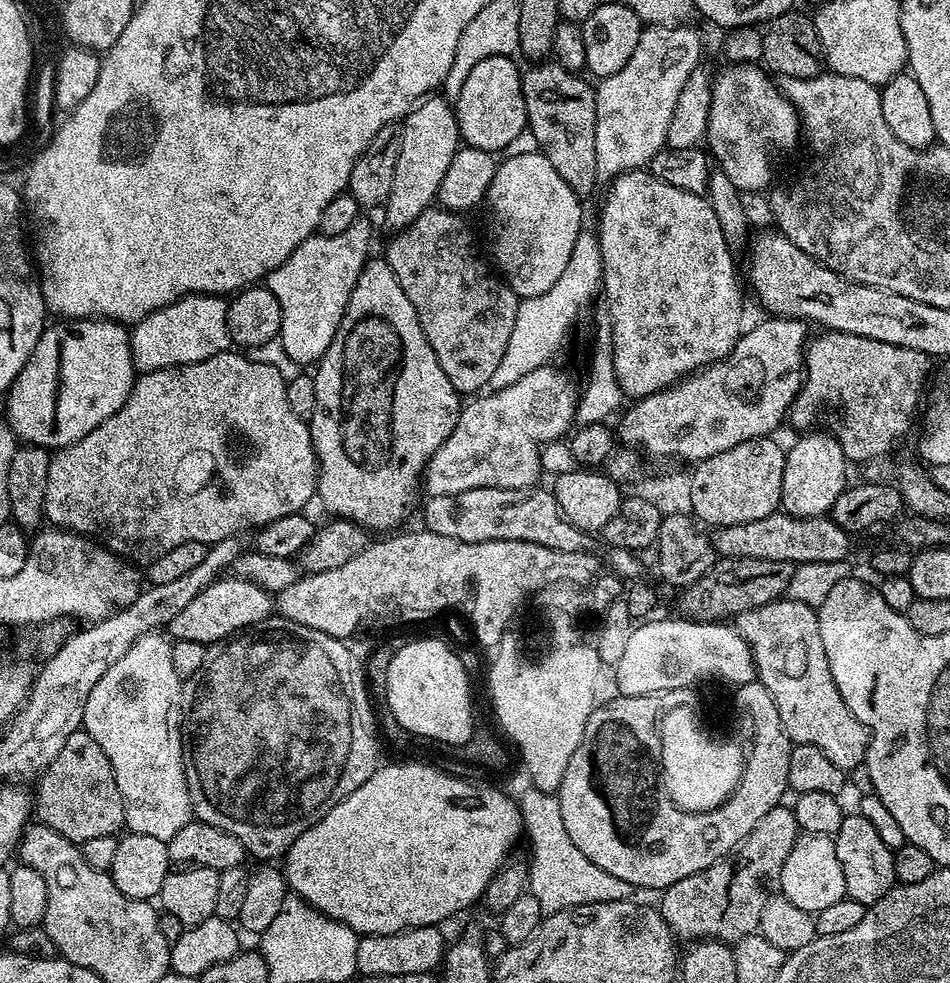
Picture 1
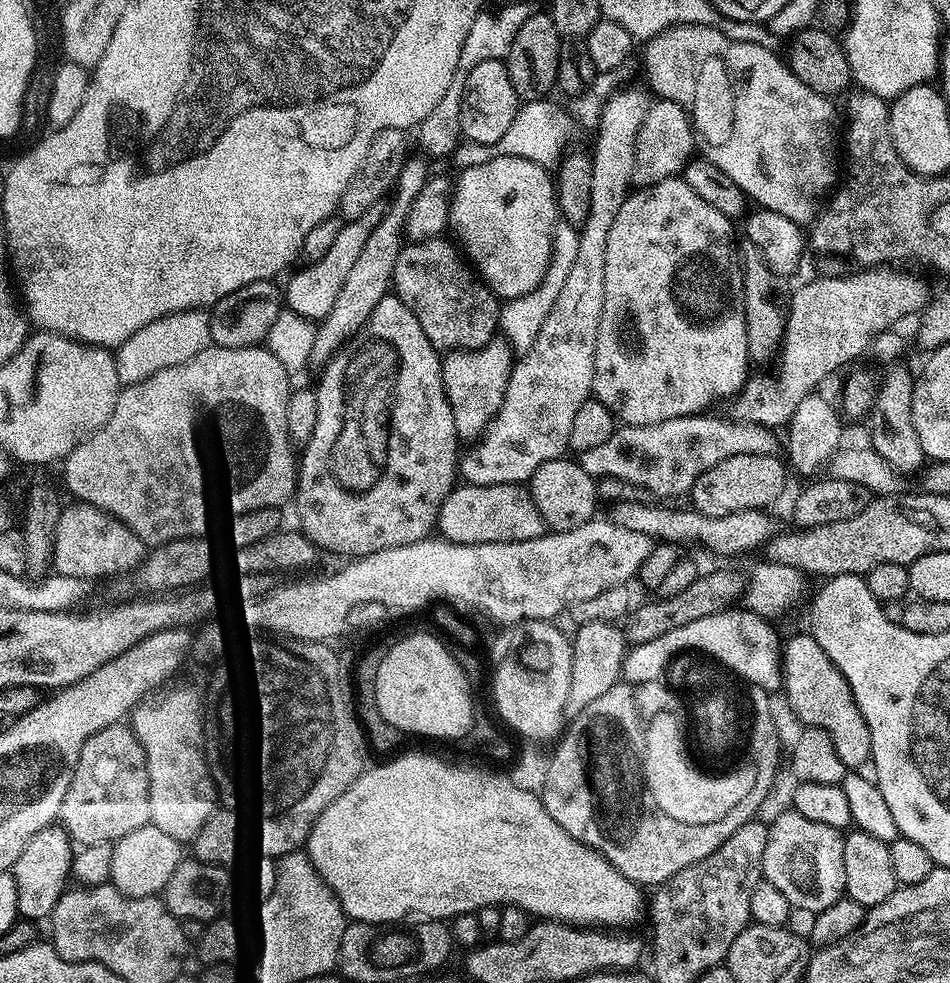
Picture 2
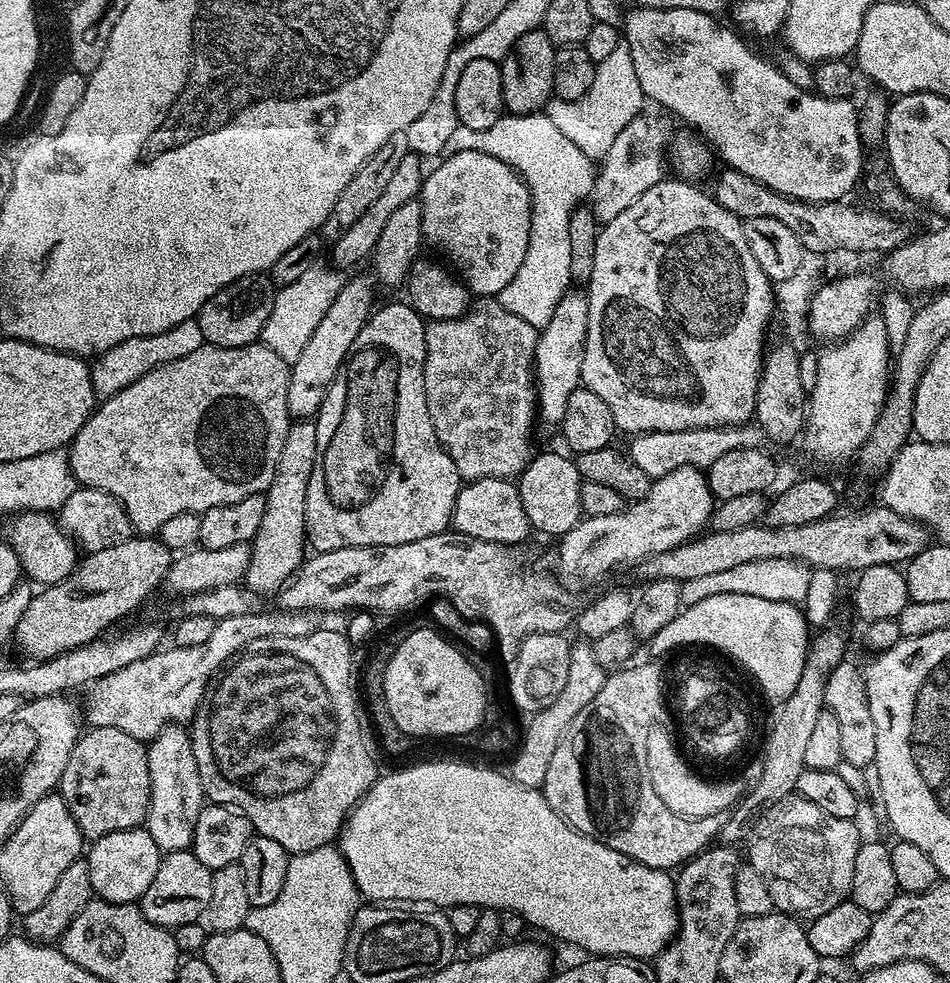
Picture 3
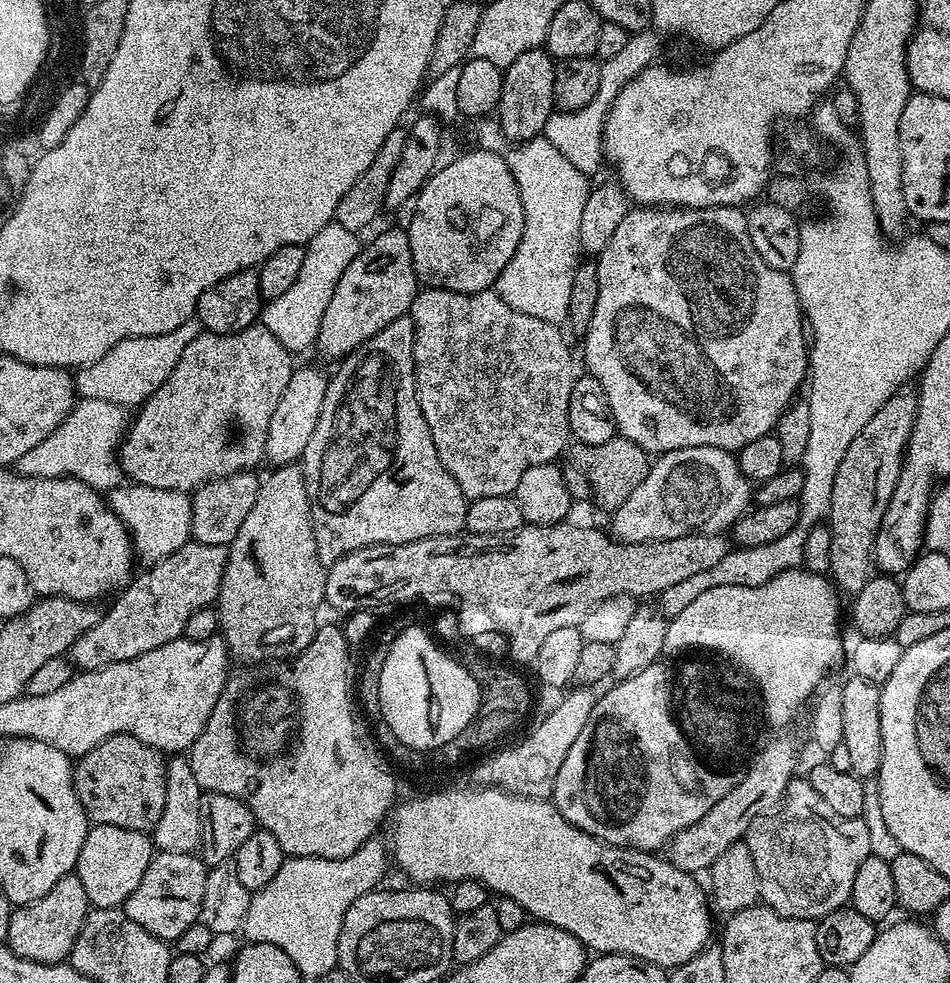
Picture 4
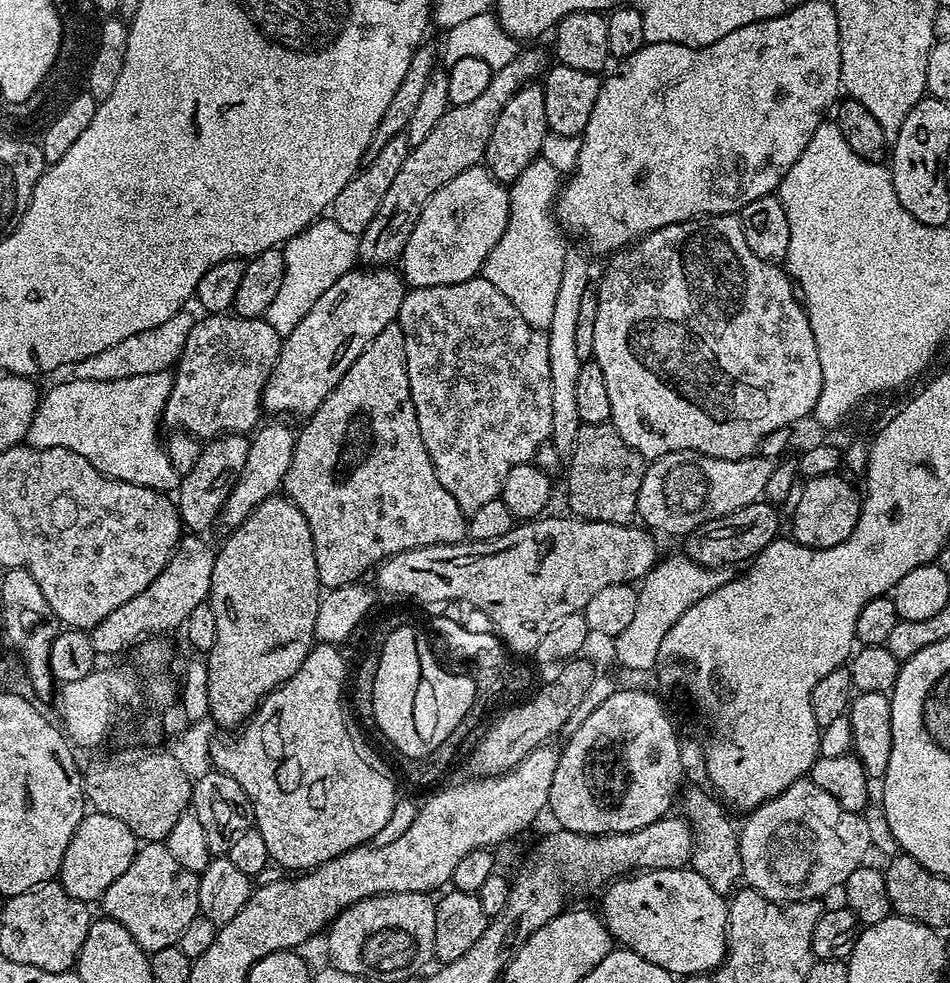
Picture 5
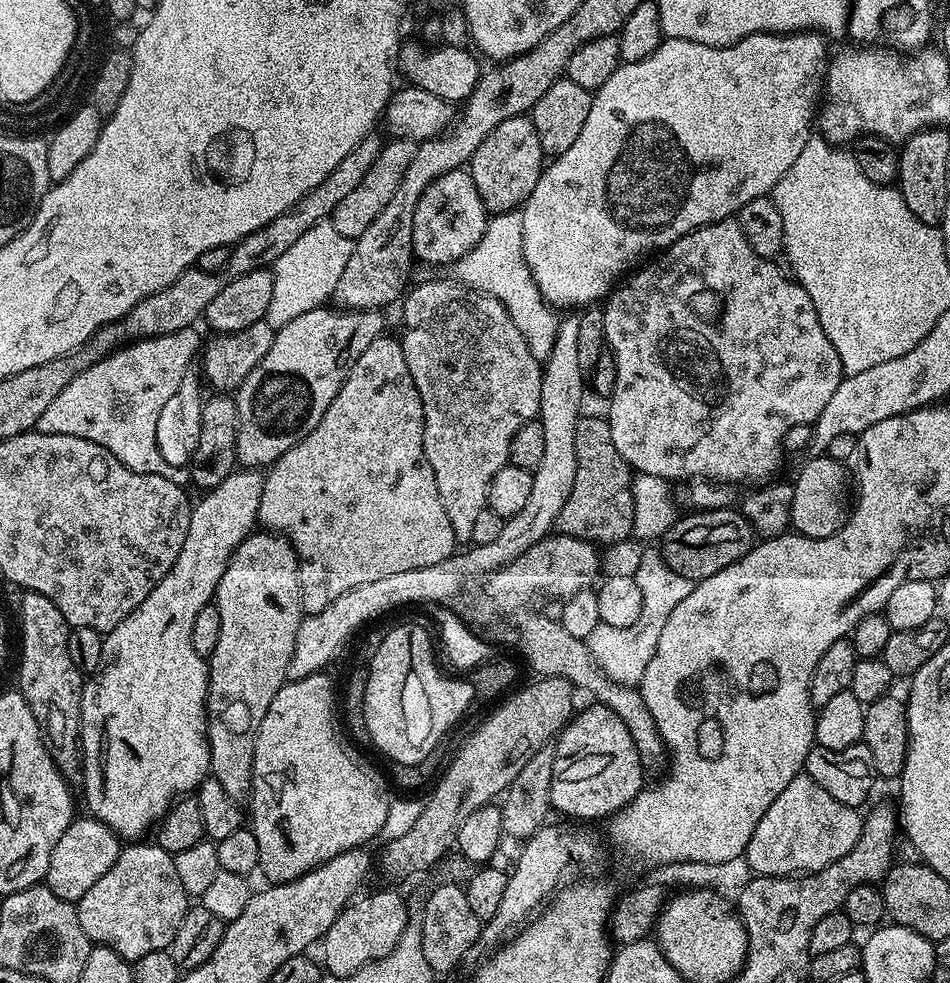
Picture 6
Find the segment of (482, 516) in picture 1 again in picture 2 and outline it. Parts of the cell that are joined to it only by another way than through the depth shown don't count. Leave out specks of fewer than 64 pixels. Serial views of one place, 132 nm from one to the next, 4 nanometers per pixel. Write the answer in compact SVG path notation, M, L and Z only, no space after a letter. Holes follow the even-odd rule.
M461 483L442 502L438 532L456 544L526 542L545 535L546 525L527 487L518 484L478 486Z

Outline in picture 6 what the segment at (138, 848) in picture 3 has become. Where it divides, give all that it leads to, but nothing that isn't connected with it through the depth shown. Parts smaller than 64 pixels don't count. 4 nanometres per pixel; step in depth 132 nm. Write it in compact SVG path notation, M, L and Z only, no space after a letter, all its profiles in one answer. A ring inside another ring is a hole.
M95 818L73 819L72 824L66 826L62 838L58 838L54 854L50 854L50 866L46 870L43 883L54 894L58 894L58 898L73 902L80 900L82 894L86 894L86 890L90 890L90 886L94 886L94 882L98 882L98 878L102 878L102 874L110 870L110 866L114 866L120 856L121 847L121 837L102 821Z

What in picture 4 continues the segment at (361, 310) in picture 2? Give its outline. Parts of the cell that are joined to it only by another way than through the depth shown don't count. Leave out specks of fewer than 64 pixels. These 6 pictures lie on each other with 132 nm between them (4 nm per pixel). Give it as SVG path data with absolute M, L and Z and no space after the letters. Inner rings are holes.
M293 367L290 382L286 382L286 390L282 390L282 398L278 398L278 406L274 414L270 414L270 430L266 430L264 460L272 466L295 464L304 455L306 442L314 434L314 426L318 426L318 414L322 414L322 402L326 402L326 390L329 377L324 376L320 368Z

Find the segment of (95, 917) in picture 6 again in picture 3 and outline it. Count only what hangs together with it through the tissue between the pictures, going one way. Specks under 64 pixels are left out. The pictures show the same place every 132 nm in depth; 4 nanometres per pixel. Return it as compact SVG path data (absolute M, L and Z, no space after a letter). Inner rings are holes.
M190 850L167 853L158 866L158 874L154 874L154 882L150 882L146 894L140 896L138 907L141 914L159 928L169 930L200 920L210 906L212 873L213 869L202 866Z

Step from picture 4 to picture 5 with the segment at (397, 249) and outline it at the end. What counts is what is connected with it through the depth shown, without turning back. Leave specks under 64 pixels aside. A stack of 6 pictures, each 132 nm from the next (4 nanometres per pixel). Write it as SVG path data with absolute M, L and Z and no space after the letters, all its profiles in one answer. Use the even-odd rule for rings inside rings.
M392 266L360 271L342 274L342 278L314 302L314 310L294 326L289 336L283 337L280 357L264 387L265 413L281 412L284 418L311 416L326 402L326 394L342 382L342 374L358 362L358 354L399 317L406 291L403 275Z

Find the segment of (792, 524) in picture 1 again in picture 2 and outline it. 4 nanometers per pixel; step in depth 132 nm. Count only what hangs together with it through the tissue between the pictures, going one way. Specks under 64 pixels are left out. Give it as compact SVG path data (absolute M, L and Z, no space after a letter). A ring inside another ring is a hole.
M629 500L615 501L609 508L608 518L613 524L626 530L646 534L659 541L686 544L698 542L710 551L720 556L736 556L756 551L766 545L773 536L777 535L778 527L768 512L763 509L740 510L734 514L722 516L703 515L693 508L668 508L657 503L630 502Z

